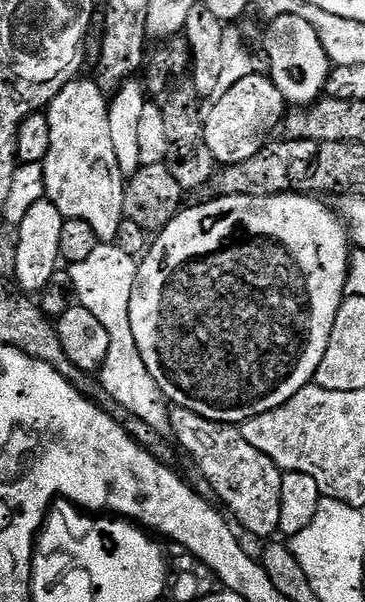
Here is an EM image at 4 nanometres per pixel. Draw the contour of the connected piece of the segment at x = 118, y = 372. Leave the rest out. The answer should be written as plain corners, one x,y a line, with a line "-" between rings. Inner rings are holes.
103,243
88,256
86,263
73,264
69,273
74,282
77,302
88,309
88,313
94,314
108,333
108,357
104,357
100,372
103,392
116,400
126,414
136,416
156,432
166,433
170,429
170,412
162,390
156,385
152,373
148,373
144,357
140,357
140,349
136,349
136,337
132,333
130,306
132,289
138,276
138,264
137,258
128,256
114,243

